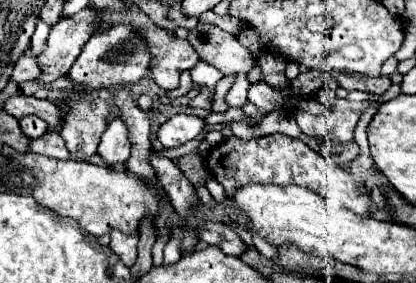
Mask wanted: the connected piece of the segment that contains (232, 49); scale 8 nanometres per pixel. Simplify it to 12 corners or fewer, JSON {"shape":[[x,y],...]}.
{"shape":[[196,25],[188,41],[224,75],[250,73],[256,57],[216,25]]}

